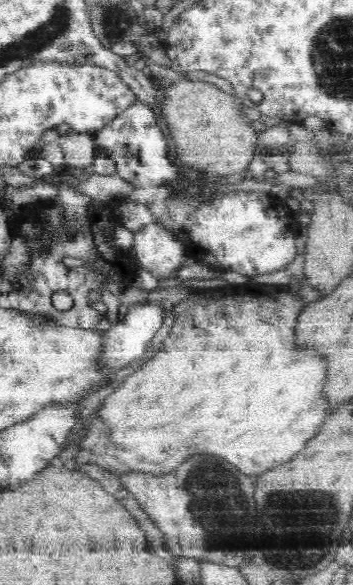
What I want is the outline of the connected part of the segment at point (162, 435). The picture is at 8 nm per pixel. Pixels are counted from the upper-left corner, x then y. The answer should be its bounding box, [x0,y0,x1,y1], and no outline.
[73,273,334,475]

